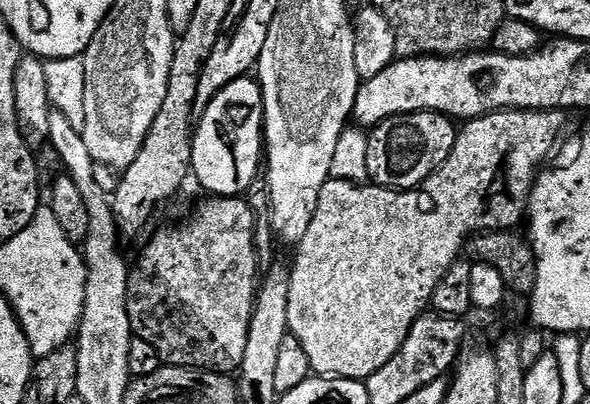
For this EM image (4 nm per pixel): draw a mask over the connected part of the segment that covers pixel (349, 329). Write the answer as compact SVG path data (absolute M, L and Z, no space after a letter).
M507 109L466 120L460 126L455 139L455 147L451 147L451 155L447 155L445 162L429 176L427 188L386 189L384 185L334 179L329 180L321 188L317 210L311 219L311 225L307 227L307 235L303 235L301 244L295 249L297 258L294 259L293 265L291 264L289 302L287 303L290 334L295 339L299 339L299 343L303 343L303 351L307 351L307 359L311 359L314 374L323 377L345 377L347 380L364 382L397 354L399 347L407 339L411 327L417 322L417 318L426 312L427 306L432 302L435 287L439 287L443 275L447 275L447 267L451 267L454 261L462 256L466 240L478 231L512 230L520 221L522 224L529 196L533 190L533 182L539 176L539 170L542 168L540 165L548 159L549 152L557 145L557 136L560 135L561 128L565 125L565 117L566 114L561 111Z

